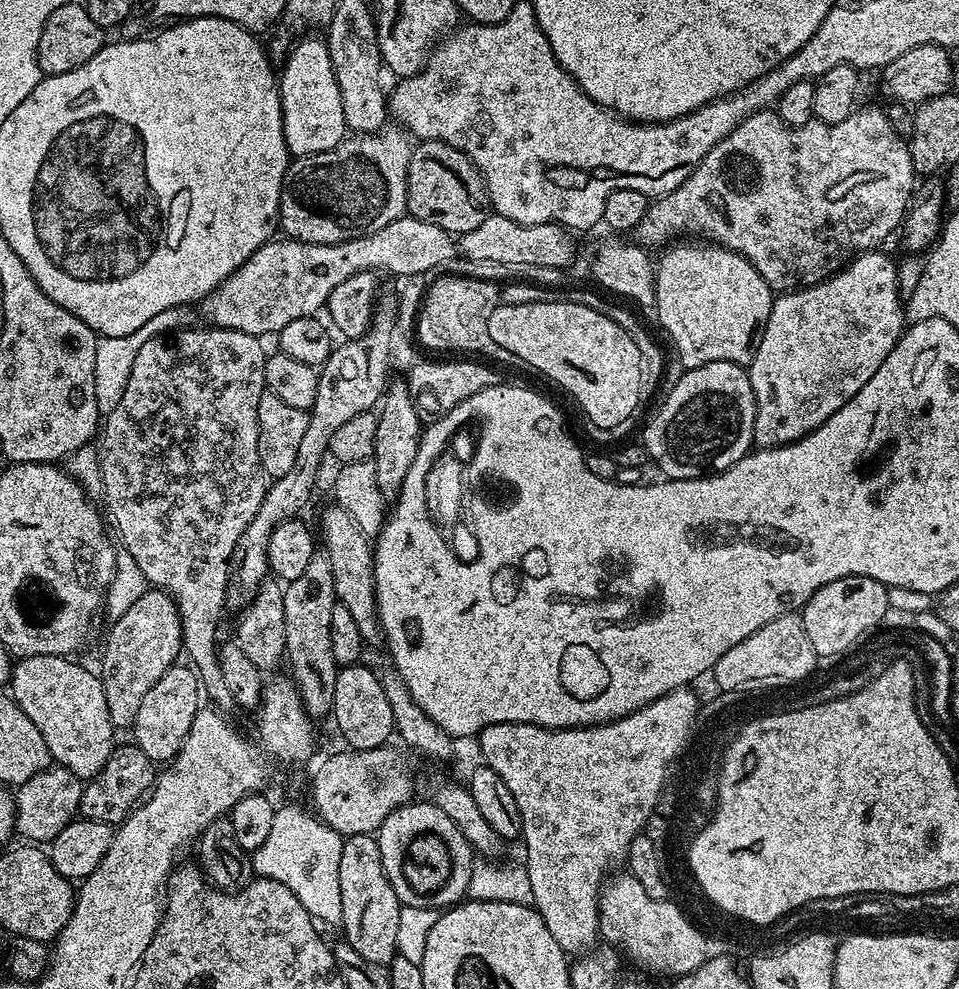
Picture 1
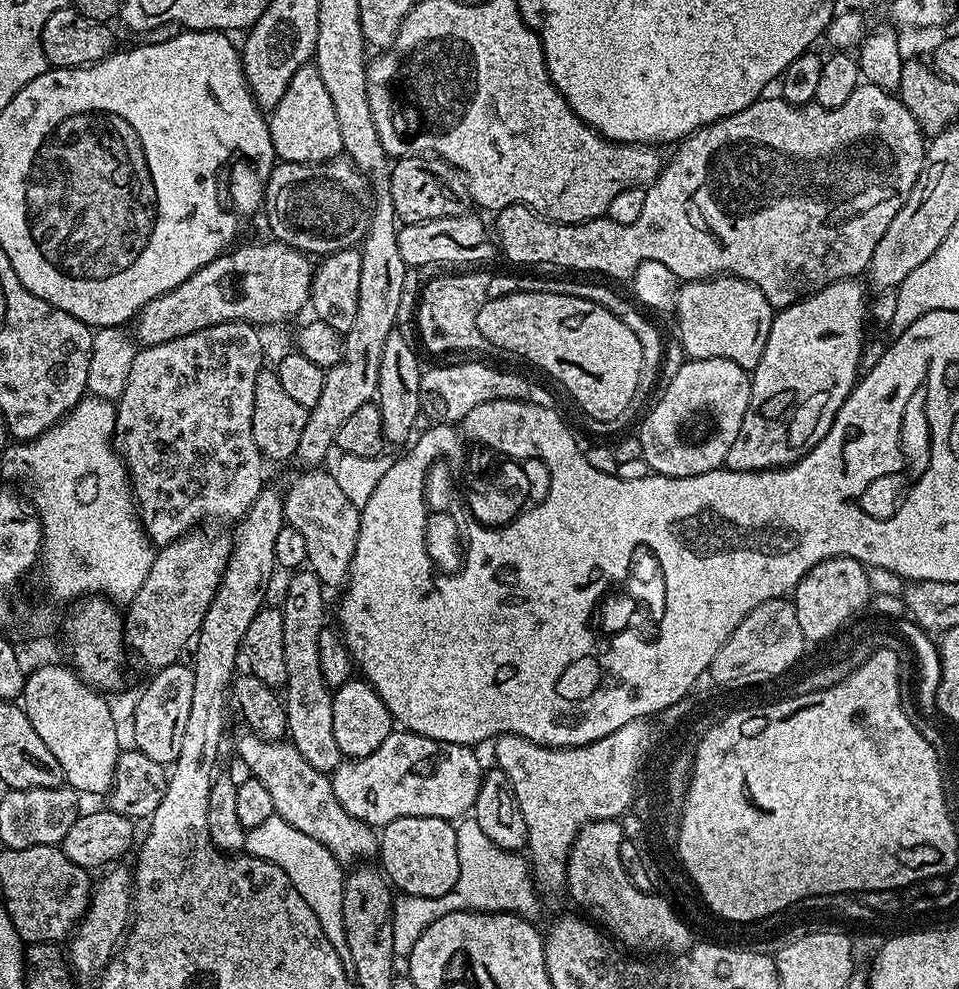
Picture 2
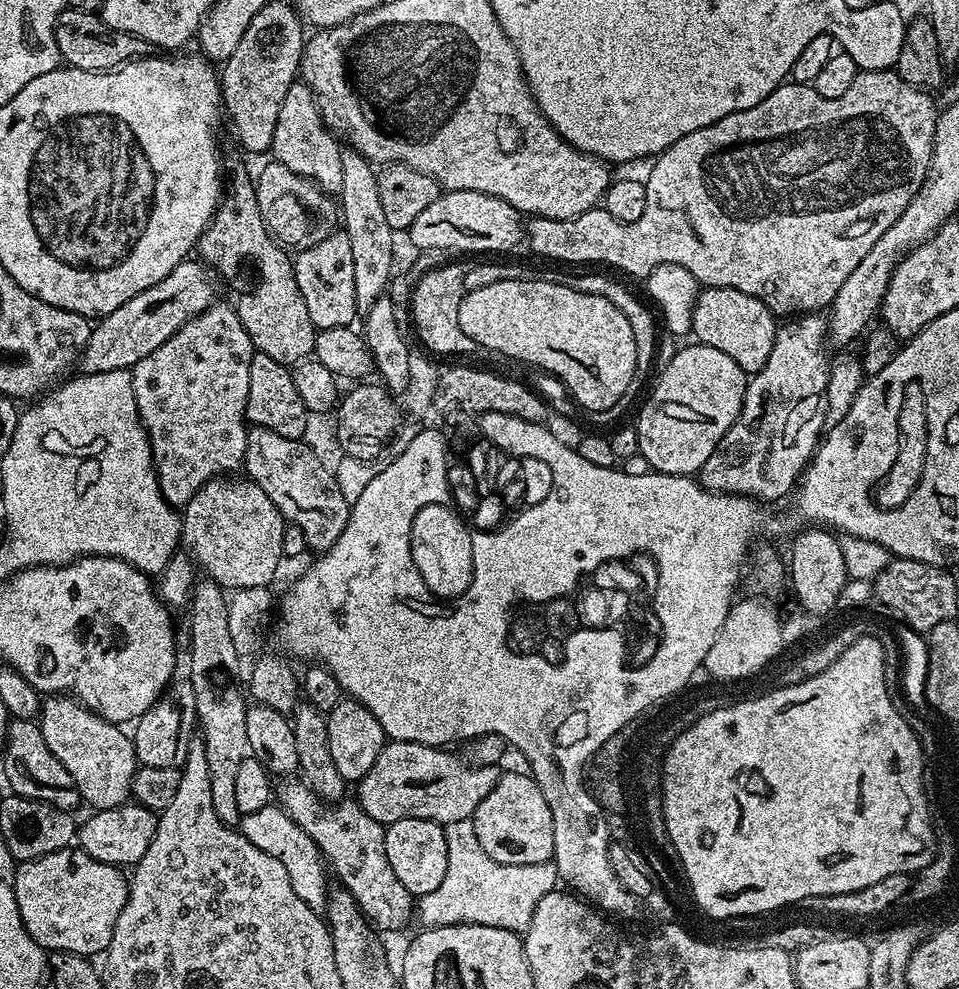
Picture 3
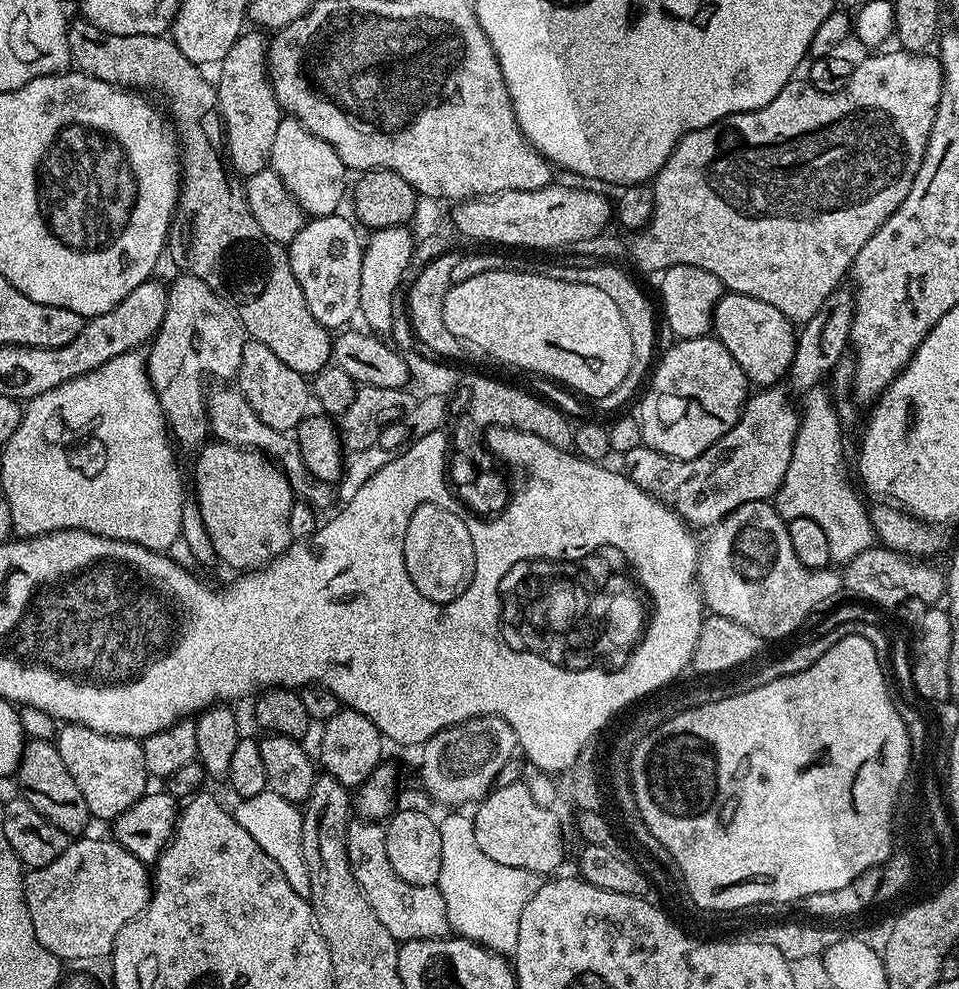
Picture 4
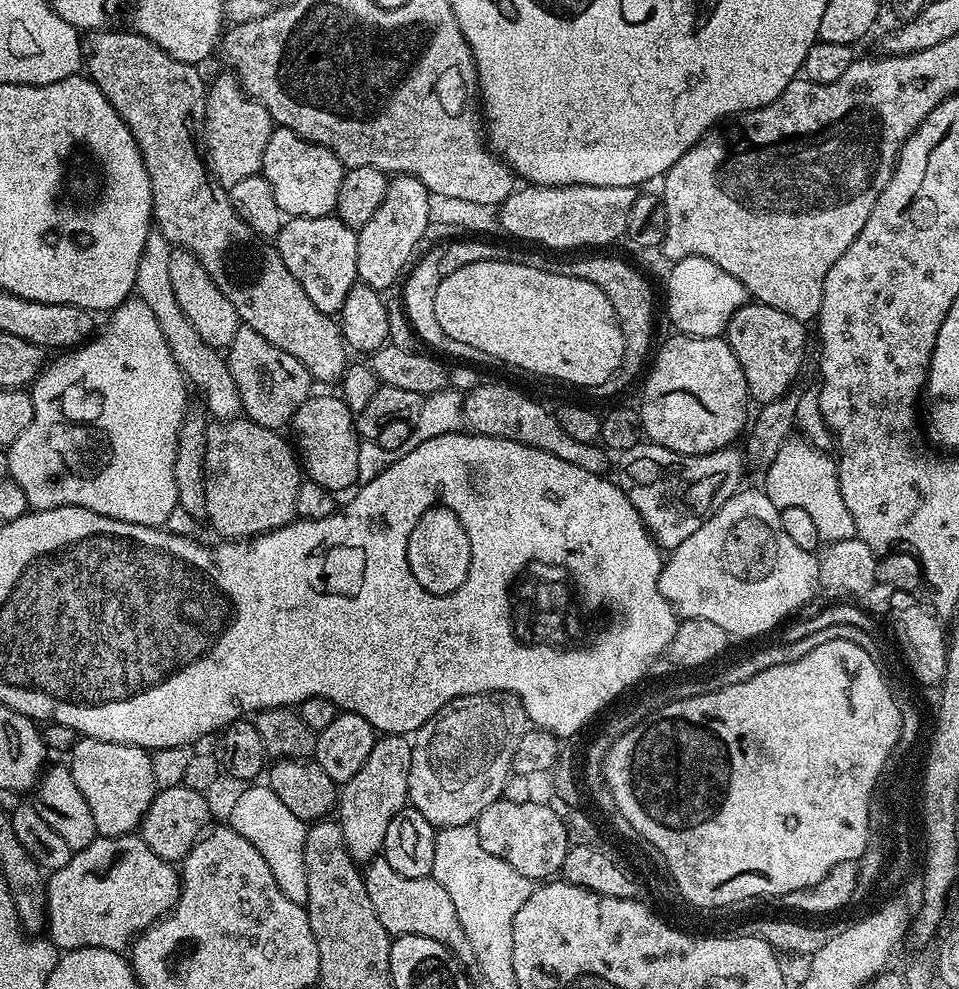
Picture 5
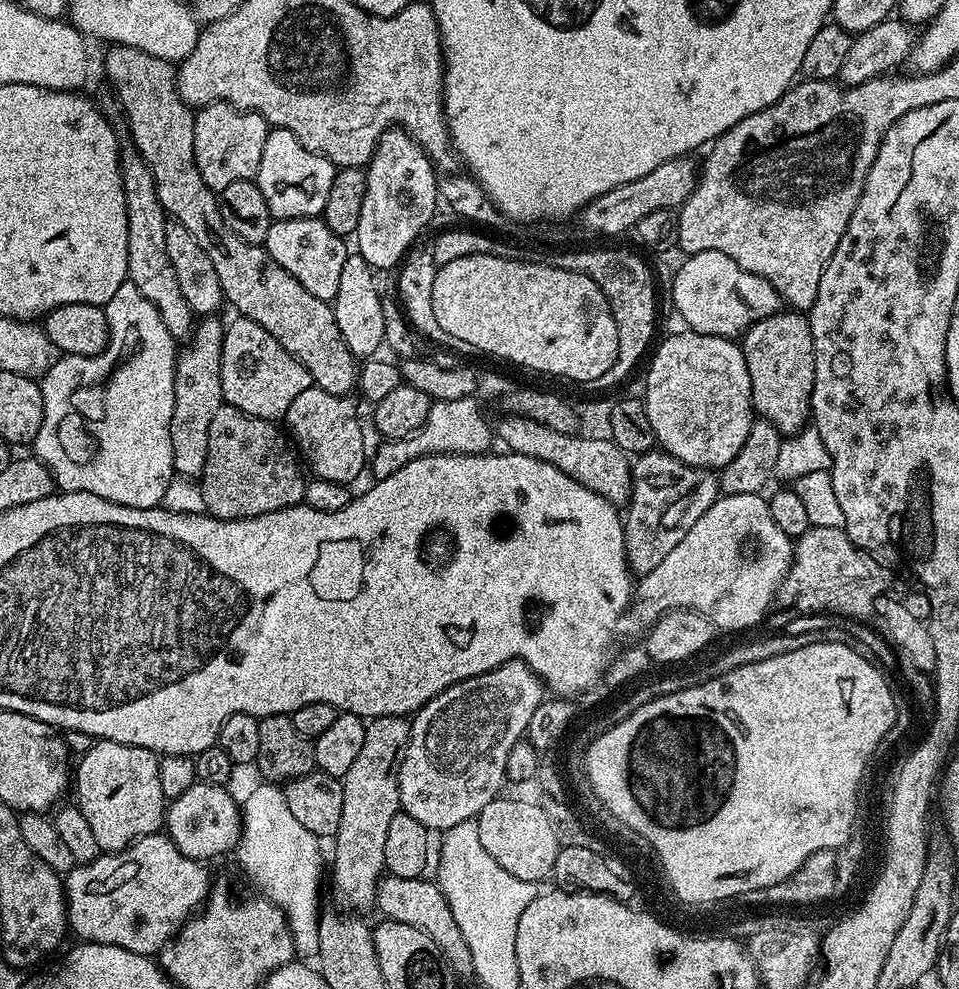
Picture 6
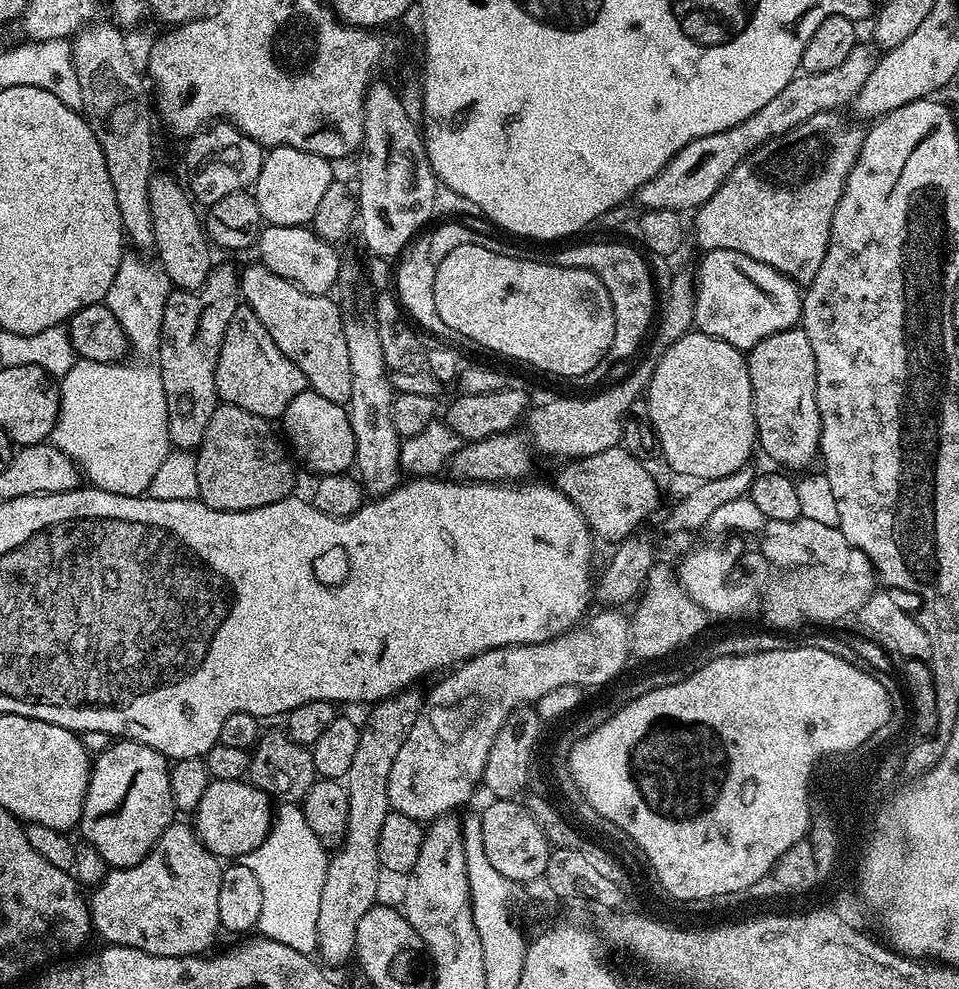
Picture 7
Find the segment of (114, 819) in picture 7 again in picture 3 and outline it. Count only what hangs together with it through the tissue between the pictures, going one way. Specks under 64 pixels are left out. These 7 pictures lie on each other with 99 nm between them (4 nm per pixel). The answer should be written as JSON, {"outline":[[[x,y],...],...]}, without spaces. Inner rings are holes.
{"outline":[[[52,694],[43,701],[38,723],[42,730],[42,738],[46,738],[46,746],[50,746],[50,750],[54,750],[54,758],[58,758],[58,762],[62,762],[62,766],[66,766],[66,770],[70,770],[70,778],[74,778],[74,786],[78,786],[80,791],[80,799],[85,805],[89,804],[89,809],[99,810],[101,808],[118,808],[132,796],[132,779],[138,769],[138,761],[136,759],[136,748],[132,745],[132,738],[119,724],[112,724],[109,720],[104,720],[97,716],[95,712],[89,712],[87,708],[78,700],[73,700],[68,694]]]}

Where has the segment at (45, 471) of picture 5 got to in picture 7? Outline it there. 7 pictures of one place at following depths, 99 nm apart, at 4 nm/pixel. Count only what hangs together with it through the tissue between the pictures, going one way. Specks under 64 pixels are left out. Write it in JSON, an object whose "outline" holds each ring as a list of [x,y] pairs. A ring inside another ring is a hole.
{"outline":[[[126,254],[120,259],[118,274],[114,274],[114,282],[110,282],[110,290],[104,296],[103,303],[108,305],[110,314],[118,318],[131,351],[140,356],[148,356],[160,347],[162,314],[168,305],[170,281],[168,275],[155,263],[147,264],[140,256],[143,255]],[[77,359],[66,375],[59,377],[60,409],[50,443],[76,463],[83,479],[91,487],[101,488],[110,494],[143,496],[170,451],[166,390],[162,390],[160,370],[155,363],[128,363],[107,364]]]}

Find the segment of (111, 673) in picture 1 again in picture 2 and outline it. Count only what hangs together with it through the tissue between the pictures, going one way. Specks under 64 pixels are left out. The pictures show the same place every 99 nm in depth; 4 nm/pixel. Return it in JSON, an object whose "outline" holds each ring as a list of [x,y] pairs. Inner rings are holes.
{"outline":[[[193,530],[170,544],[163,545],[157,551],[154,562],[150,566],[150,574],[146,574],[146,582],[142,582],[142,590],[134,594],[126,608],[124,616],[124,638],[129,649],[136,651],[136,656],[151,670],[159,670],[177,663],[184,652],[184,647],[193,643],[199,633],[202,622],[206,618],[206,610],[214,598],[223,575],[231,558],[233,537],[207,536],[204,530]]]}

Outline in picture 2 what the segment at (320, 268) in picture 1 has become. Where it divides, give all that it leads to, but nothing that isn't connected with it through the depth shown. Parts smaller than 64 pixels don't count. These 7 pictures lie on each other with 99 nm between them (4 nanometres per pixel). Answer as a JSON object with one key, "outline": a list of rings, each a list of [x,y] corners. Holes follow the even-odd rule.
{"outline":[[[472,215],[434,218],[421,224],[404,224],[396,234],[398,254],[402,254],[405,265],[412,268],[427,264],[445,266],[448,263],[457,266],[479,265],[476,264],[479,260],[488,260],[492,255],[497,255],[498,248],[490,239],[489,225],[487,228],[478,217]],[[279,242],[268,244],[248,244],[245,248],[233,247],[227,254],[214,257],[202,270],[190,274],[186,282],[182,282],[174,290],[154,298],[142,309],[134,321],[135,339],[141,345],[165,344],[174,338],[182,338],[186,334],[194,334],[198,330],[206,330],[210,326],[229,324],[235,320],[253,326],[260,324],[280,324],[291,316],[309,307],[312,299],[312,274],[314,264],[305,253]]]}

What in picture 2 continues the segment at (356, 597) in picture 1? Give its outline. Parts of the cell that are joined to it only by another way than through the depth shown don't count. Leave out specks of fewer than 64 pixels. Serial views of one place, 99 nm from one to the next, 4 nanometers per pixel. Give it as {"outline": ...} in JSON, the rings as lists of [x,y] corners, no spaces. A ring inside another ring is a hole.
{"outline":[[[323,470],[304,473],[283,493],[284,518],[287,527],[298,530],[306,542],[307,567],[320,579],[325,589],[343,589],[352,571],[352,559],[358,542],[360,509],[342,494],[332,474]]]}

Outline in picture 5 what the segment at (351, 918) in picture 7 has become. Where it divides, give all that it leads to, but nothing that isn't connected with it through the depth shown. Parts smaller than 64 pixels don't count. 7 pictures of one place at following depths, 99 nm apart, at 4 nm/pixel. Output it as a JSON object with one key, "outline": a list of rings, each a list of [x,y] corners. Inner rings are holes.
{"outline":[[[381,735],[377,739],[374,750],[370,750],[370,758],[362,762],[362,770],[347,780],[338,792],[338,823],[342,830],[344,849],[357,865],[367,865],[381,855],[386,826],[390,826],[390,818],[398,814],[408,804],[408,771],[412,746],[407,735]]]}

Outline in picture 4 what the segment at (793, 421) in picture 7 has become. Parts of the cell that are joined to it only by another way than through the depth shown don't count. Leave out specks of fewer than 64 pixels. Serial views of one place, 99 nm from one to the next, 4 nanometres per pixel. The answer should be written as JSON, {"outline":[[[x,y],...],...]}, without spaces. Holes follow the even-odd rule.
{"outline":[[[728,292],[721,295],[712,312],[712,327],[715,339],[730,350],[730,358],[742,366],[749,385],[776,386],[789,375],[789,368],[794,358],[797,329],[792,321],[782,314],[782,310],[774,310],[758,298],[750,298],[746,294]]]}

